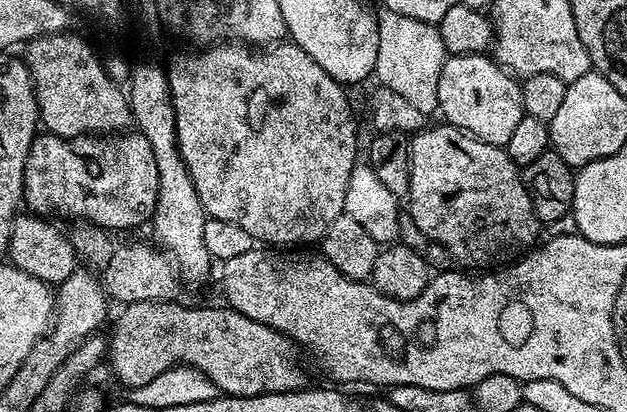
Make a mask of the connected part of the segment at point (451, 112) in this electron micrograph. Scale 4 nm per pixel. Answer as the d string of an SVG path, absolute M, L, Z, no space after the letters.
M463 53L460 55L446 56L443 71L439 75L439 99L437 107L442 117L448 124L469 133L483 143L491 143L504 147L507 139L515 132L519 119L526 117L521 94L522 82L508 69L497 64L492 56L479 53Z

